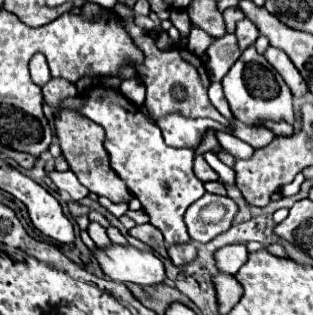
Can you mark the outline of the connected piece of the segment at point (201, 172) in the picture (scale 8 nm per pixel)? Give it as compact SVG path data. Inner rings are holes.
M197 155L195 157L195 175L199 177L199 181L207 183L207 181L217 181L219 175L207 165L207 161L203 159L203 155Z

